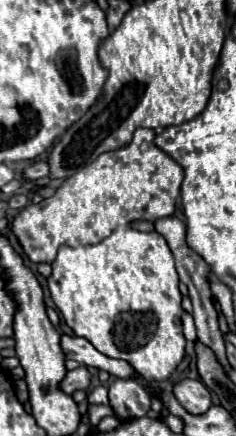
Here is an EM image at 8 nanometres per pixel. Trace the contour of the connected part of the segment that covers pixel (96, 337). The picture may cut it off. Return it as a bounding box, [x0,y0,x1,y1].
[48,227,184,385]

